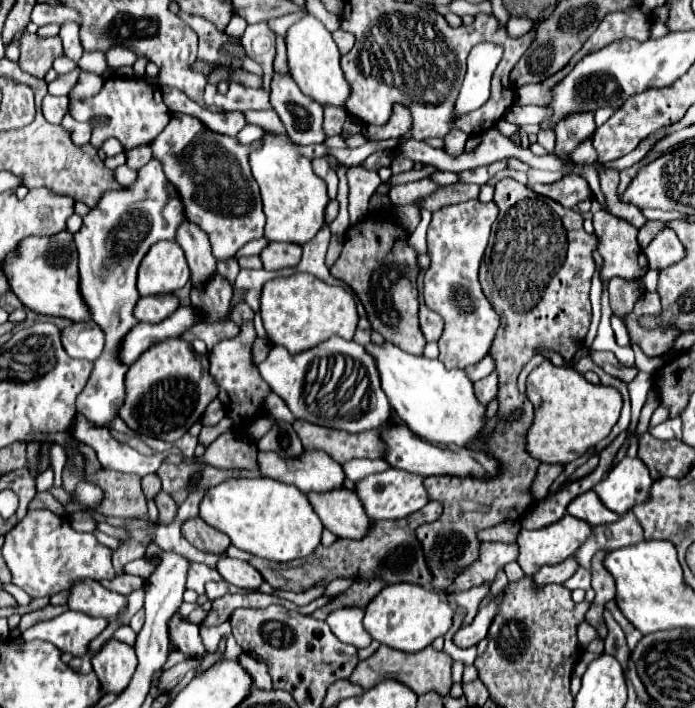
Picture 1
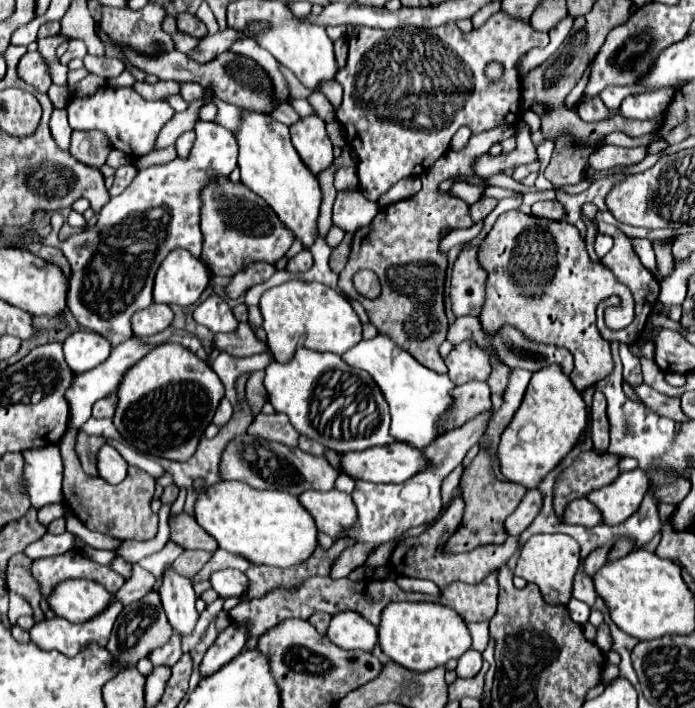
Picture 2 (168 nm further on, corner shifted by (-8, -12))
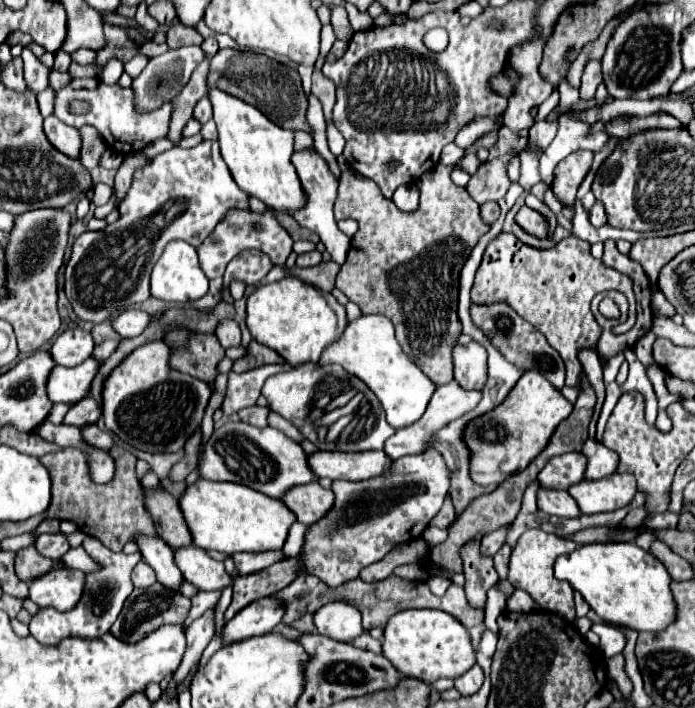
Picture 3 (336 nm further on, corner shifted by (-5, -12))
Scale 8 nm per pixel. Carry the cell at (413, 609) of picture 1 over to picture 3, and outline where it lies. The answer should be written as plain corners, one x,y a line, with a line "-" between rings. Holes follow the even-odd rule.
408,610
408,612
398,612
396,616
392,616
384,628
382,650
384,650
384,656
392,662
392,666
400,674
420,678
428,684
432,684
438,678
456,678
464,674
466,670
470,670
472,664
476,662
468,630
454,616
440,610

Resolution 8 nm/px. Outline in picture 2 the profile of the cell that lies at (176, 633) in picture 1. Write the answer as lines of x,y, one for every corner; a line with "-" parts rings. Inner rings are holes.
167,564
163,570
163,582
159,586
159,594
171,626
177,630
177,634
189,634
199,616
195,610
197,596
191,580
177,574
173,566

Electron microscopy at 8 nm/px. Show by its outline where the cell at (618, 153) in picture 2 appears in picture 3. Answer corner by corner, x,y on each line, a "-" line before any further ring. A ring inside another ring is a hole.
578,150
566,156
554,170
552,192
564,204
572,204
576,200
576,190
580,188
582,180
586,178
588,170
592,168
592,152

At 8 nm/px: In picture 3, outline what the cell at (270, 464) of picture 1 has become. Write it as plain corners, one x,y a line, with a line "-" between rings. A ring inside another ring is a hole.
226,422
218,430
214,430
204,448
198,470
200,476
206,480
240,482
272,498
282,498
294,486
320,480
312,472
308,456
300,444
288,440
276,428
256,428
246,422

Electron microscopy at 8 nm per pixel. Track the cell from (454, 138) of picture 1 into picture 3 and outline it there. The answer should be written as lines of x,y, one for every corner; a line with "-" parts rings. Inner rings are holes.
482,120
482,122
470,122
470,124
466,124
460,132
458,132
458,136
456,136
456,146
460,146
460,148
468,148
478,136
482,136
482,134
486,134
486,132
490,132
490,130
496,130
496,128
500,128
500,122
494,122
494,120

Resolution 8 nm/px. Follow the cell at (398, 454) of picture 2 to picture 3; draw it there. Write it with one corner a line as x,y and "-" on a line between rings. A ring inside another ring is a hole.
384,450
380,452
316,452
308,456
308,464
312,466
314,474
320,478
332,480
368,480
372,476
380,476
392,464
392,458

